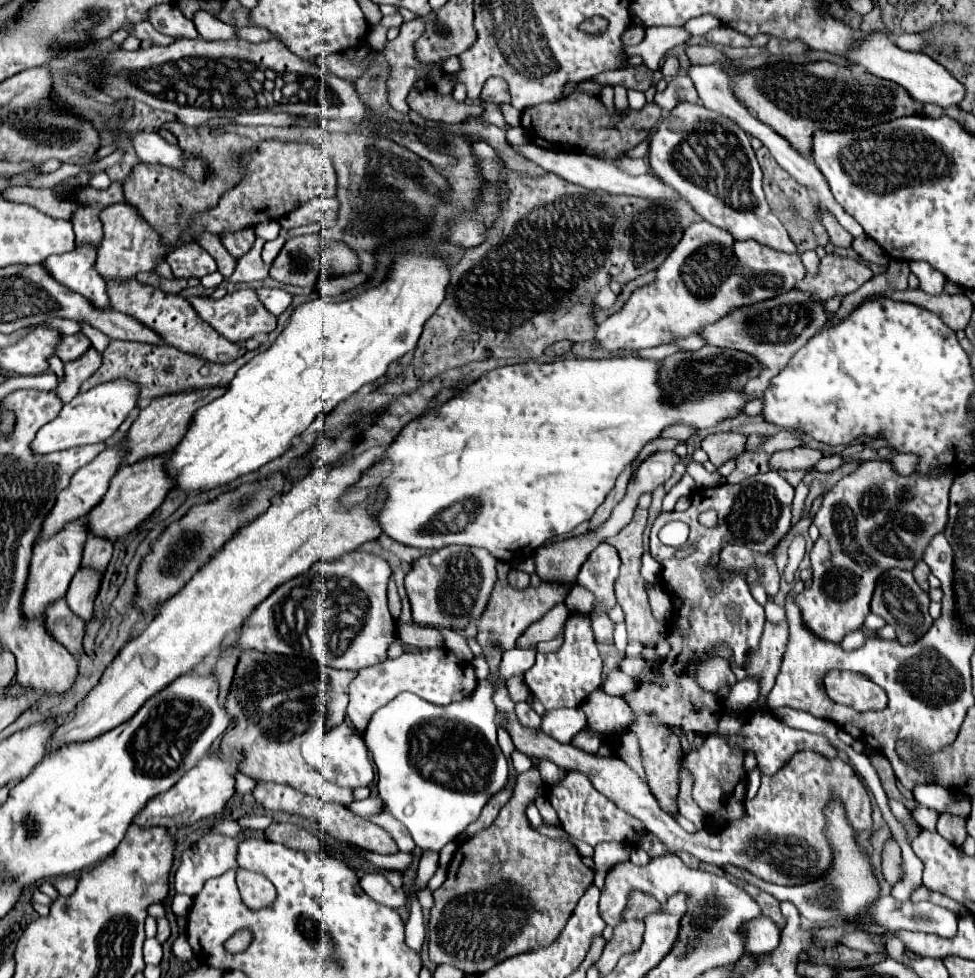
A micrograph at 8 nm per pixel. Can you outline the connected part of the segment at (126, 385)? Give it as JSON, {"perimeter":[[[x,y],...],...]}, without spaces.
{"perimeter":[[[131,381],[103,383],[99,387],[93,387],[87,393],[79,393],[73,401],[63,405],[63,409],[53,421],[49,421],[37,431],[35,439],[31,441],[31,451],[35,455],[47,455],[47,453],[55,453],[71,447],[107,441],[127,419],[127,415],[133,411],[135,405],[137,405],[137,385],[133,385]]]}

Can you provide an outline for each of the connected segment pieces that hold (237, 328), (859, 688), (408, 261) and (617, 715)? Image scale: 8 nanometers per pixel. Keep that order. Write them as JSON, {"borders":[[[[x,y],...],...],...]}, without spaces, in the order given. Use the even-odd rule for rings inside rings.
{"borders":[[[[239,289],[239,291],[227,293],[219,301],[213,301],[209,297],[191,297],[189,303],[193,305],[193,309],[203,321],[207,321],[213,329],[217,329],[229,341],[247,341],[257,333],[271,333],[277,327],[277,317],[265,309],[255,289]]],[[[829,671],[825,675],[825,687],[827,687],[827,695],[833,701],[859,711],[883,709],[887,705],[885,691],[859,673]]],[[[401,253],[391,269],[391,275],[379,287],[367,289],[355,299],[341,303],[329,303],[325,297],[319,297],[297,307],[285,331],[277,337],[275,345],[241,367],[235,379],[229,383],[225,395],[201,407],[193,415],[183,439],[169,453],[165,453],[165,471],[175,479],[171,489],[183,491],[187,495],[211,491],[257,471],[265,463],[289,451],[293,447],[293,439],[299,437],[317,419],[315,411],[333,411],[337,403],[345,401],[365,384],[384,376],[393,361],[415,349],[423,323],[445,299],[447,281],[447,261],[437,257]],[[313,383],[315,395],[309,393]]],[[[598,689],[583,703],[581,708],[586,715],[589,729],[612,735],[628,727],[632,711],[622,698]]]]}

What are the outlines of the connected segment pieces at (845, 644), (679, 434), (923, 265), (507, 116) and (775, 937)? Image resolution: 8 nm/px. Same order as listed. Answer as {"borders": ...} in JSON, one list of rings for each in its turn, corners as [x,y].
{"borders":[[[[855,629],[855,631],[845,635],[845,639],[841,641],[841,647],[843,649],[855,649],[855,647],[861,647],[865,643],[865,639],[867,639],[865,633],[861,629]]],[[[673,427],[671,431],[663,431],[661,437],[671,437],[671,439],[677,439],[677,441],[687,441],[691,435],[693,435],[693,427]]],[[[911,261],[909,267],[917,275],[921,291],[935,293],[935,295],[943,291],[943,287],[945,287],[945,275],[939,273],[939,271],[935,271],[927,261]]],[[[503,104],[500,106],[500,109],[502,111],[506,123],[510,127],[518,127],[521,125],[522,112],[515,109],[510,104]]],[[[765,915],[753,919],[753,923],[745,923],[743,931],[743,945],[745,951],[751,953],[771,953],[779,945],[781,929],[777,923]]]]}

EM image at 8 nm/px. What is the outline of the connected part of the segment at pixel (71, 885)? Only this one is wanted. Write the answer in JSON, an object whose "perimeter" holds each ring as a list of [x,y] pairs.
{"perimeter":[[[63,877],[63,879],[55,879],[53,885],[57,887],[57,891],[61,895],[71,895],[77,889],[77,879],[75,877]]]}

